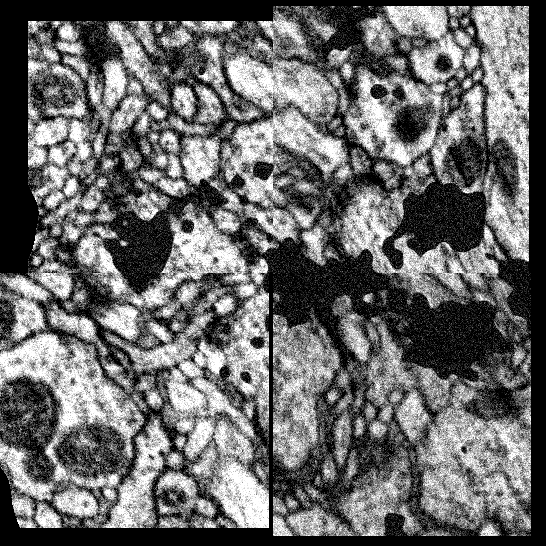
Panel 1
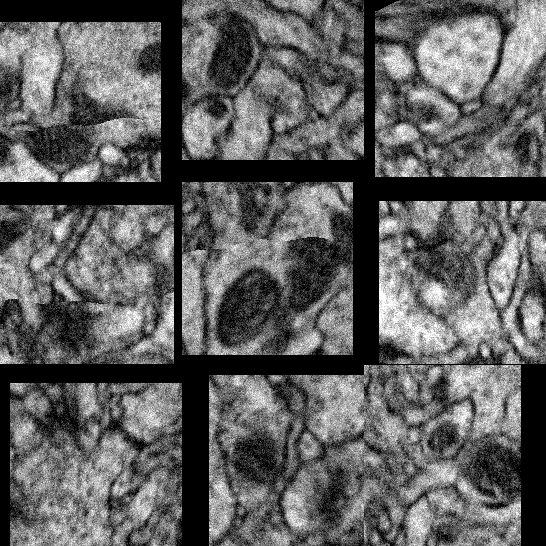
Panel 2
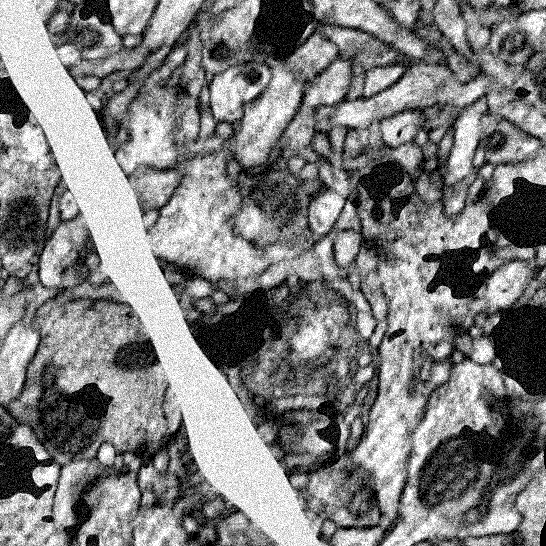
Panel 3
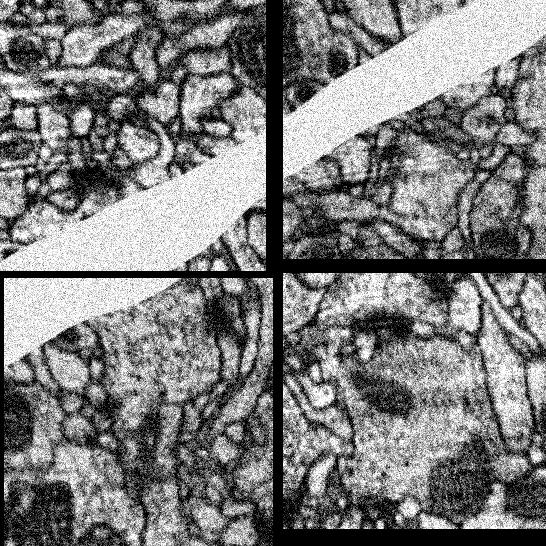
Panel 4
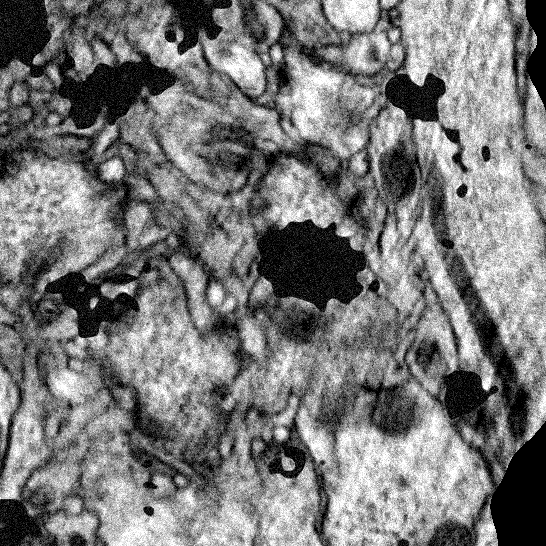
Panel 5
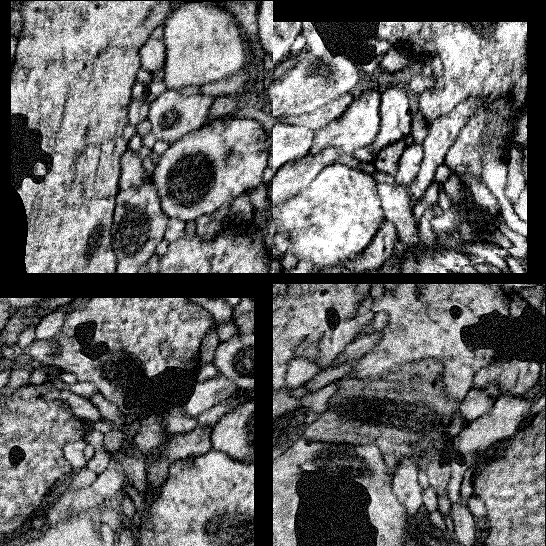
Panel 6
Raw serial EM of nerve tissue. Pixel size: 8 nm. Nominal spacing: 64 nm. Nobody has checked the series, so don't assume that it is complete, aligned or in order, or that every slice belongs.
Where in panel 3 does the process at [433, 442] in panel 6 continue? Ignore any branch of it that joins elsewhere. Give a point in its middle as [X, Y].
[100, 373]

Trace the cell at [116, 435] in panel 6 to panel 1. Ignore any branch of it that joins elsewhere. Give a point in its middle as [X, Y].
[160, 332]

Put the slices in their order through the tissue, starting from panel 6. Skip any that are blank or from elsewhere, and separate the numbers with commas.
6, 1, 5, 4, 2, 3

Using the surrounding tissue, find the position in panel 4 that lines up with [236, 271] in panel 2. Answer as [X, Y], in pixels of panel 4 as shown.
[115, 520]

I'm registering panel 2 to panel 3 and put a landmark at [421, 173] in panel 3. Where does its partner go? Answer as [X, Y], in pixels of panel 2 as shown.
[53, 421]

